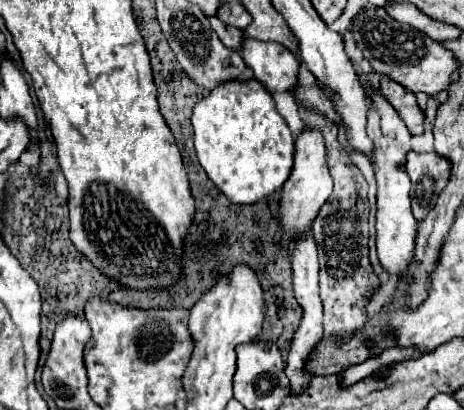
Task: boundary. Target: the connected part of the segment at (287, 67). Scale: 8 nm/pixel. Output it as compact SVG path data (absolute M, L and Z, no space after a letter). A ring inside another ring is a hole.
M244 36L240 54L262 86L274 92L294 90L298 60L286 46L278 42L260 42Z

